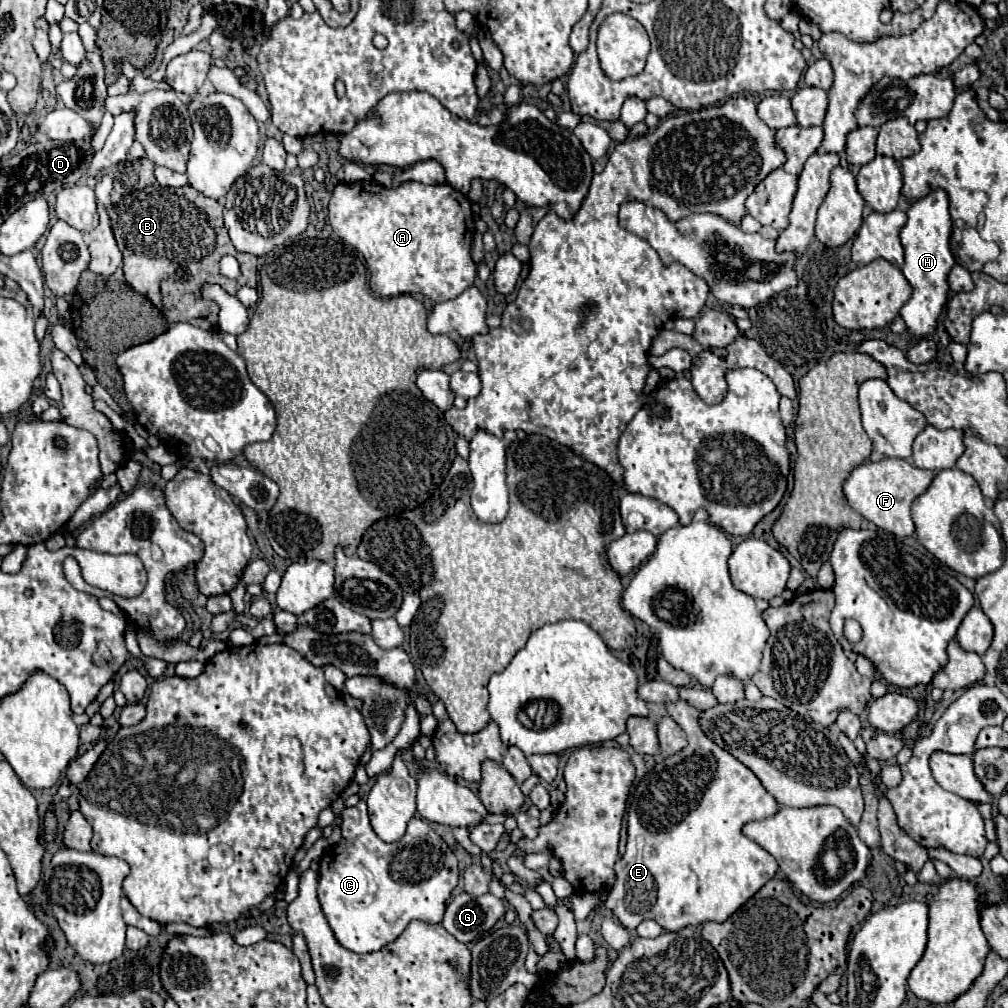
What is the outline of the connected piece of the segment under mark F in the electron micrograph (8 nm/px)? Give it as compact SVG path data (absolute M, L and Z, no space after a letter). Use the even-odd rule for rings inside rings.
M886 457L878 463L866 461L858 465L844 483L844 495L852 509L856 509L864 519L874 523L880 529L896 537L908 537L914 533L914 521L910 517L910 505L914 497L922 495L930 481L934 479L934 471L920 469L906 459L892 459Z

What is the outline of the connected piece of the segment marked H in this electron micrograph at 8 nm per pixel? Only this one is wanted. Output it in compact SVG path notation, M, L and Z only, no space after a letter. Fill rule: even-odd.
M942 189L914 201L908 207L908 223L904 225L900 239L906 251L906 261L902 265L904 277L912 285L912 297L900 309L900 317L906 323L906 329L912 337L924 337L934 331L938 317L948 301L948 273L954 267L954 255L950 251L950 231L952 221L948 215L948 197Z

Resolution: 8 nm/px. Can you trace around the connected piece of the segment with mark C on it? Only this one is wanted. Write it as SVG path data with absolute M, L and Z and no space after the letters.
M364 801L344 809L342 839L322 855L318 877L322 911L342 947L372 953L394 941L412 919L442 921L446 899L458 885L460 873L452 849L432 829L428 831L426 823L422 817L412 817L400 841L384 843L370 827Z

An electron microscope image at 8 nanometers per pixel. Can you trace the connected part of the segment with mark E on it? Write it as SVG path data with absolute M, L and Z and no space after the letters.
M676 701L668 705L668 713L688 733L688 745L662 763L656 763L638 783L628 809L626 851L616 863L616 883L606 899L610 913L630 931L644 919L656 921L664 931L678 931L686 925L708 921L722 923L778 871L774 857L740 831L746 821L760 821L774 815L778 803L762 789L746 765L724 749L718 749L702 733L698 709L686 705L686 701Z

